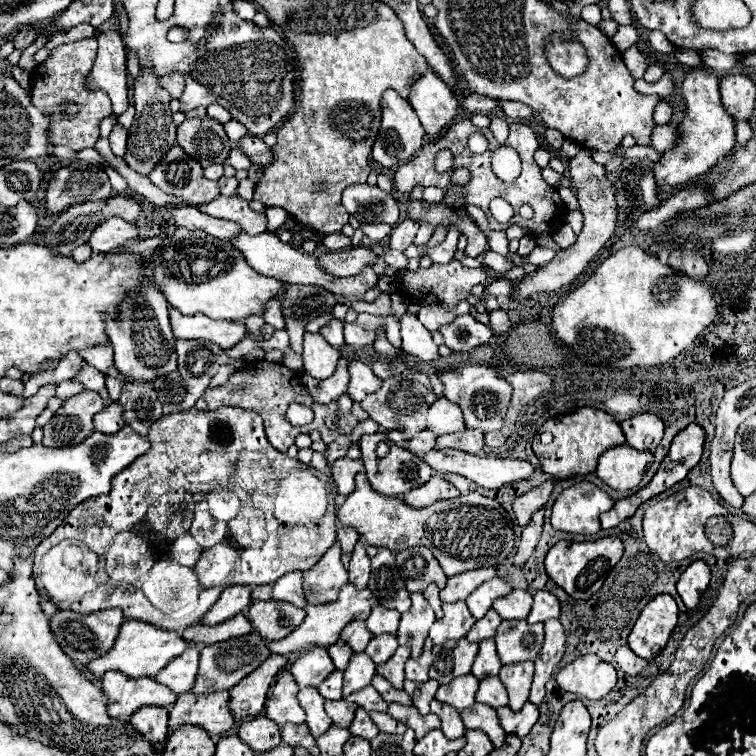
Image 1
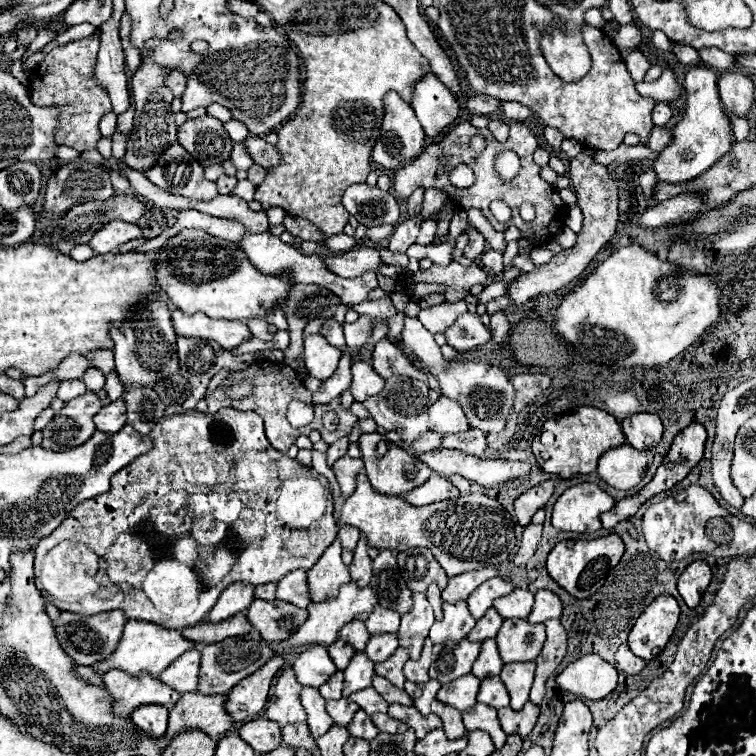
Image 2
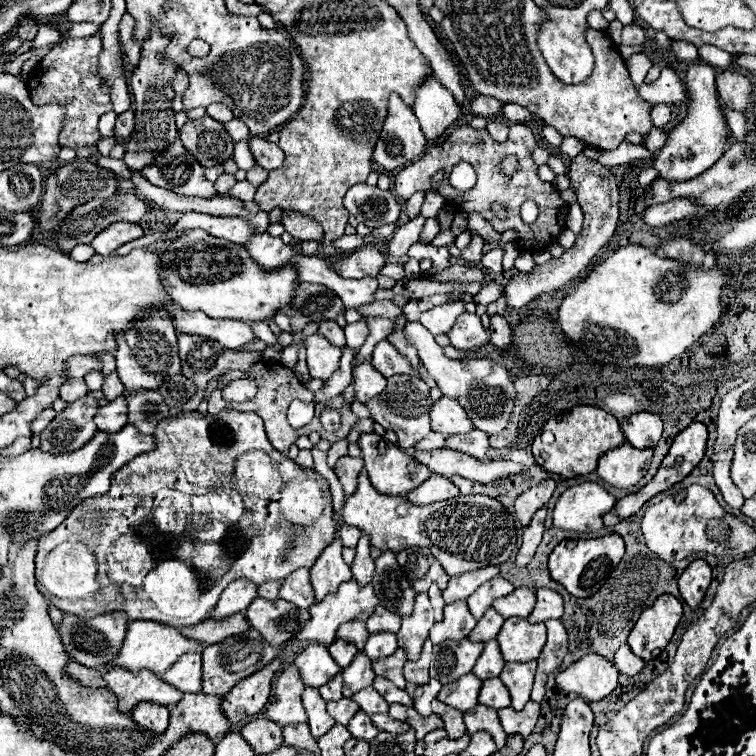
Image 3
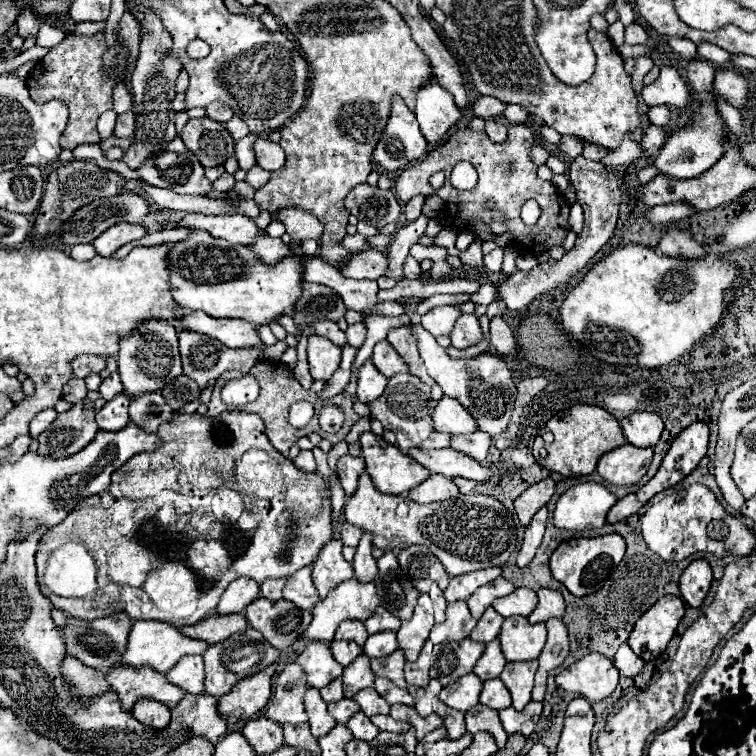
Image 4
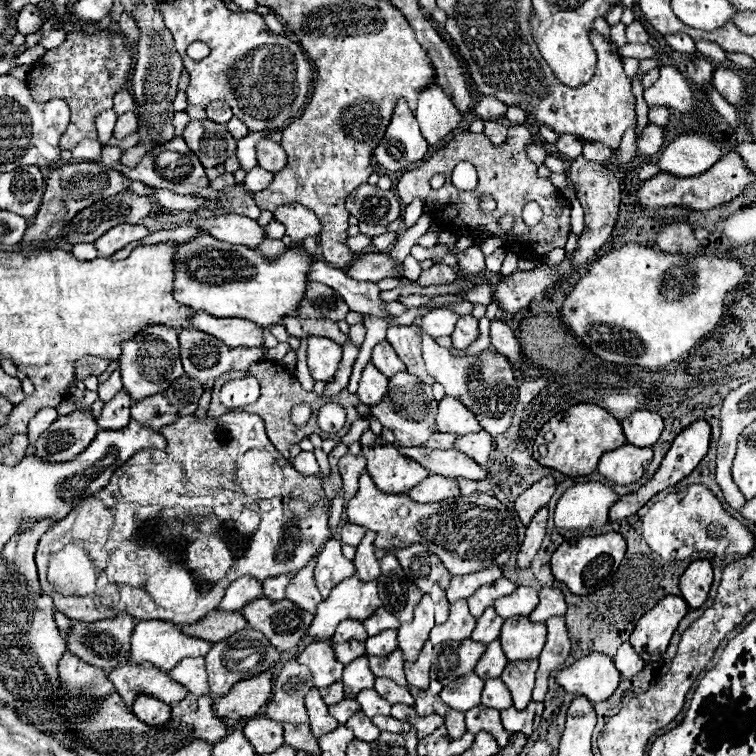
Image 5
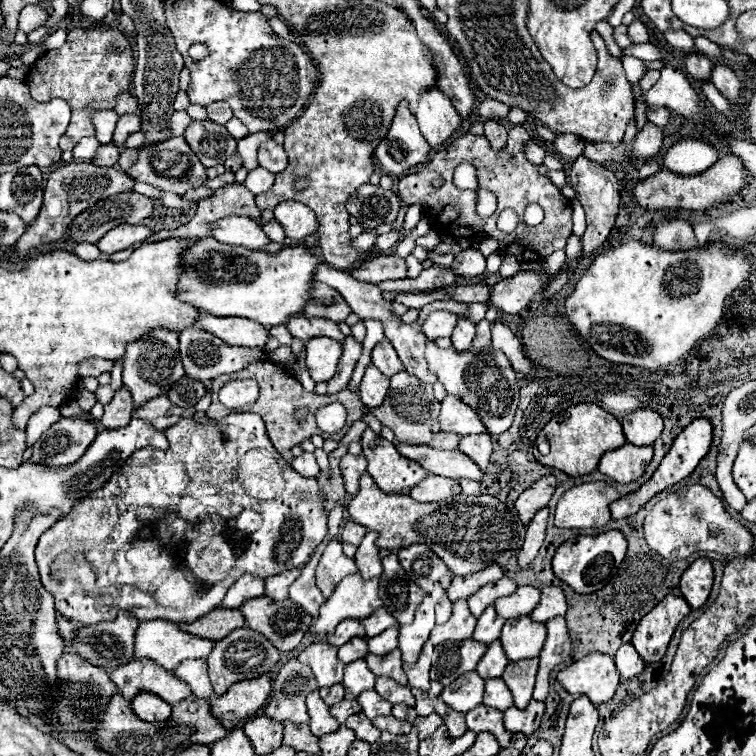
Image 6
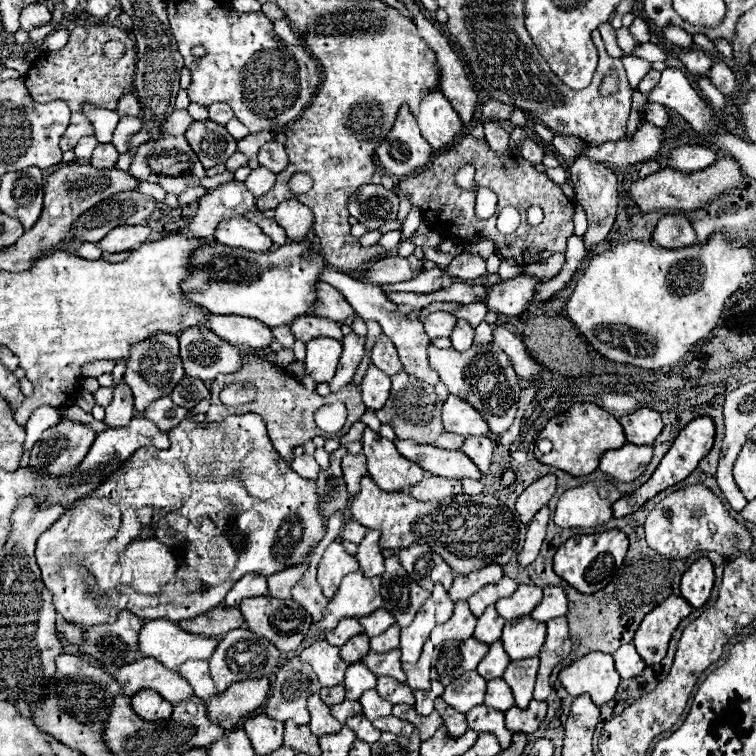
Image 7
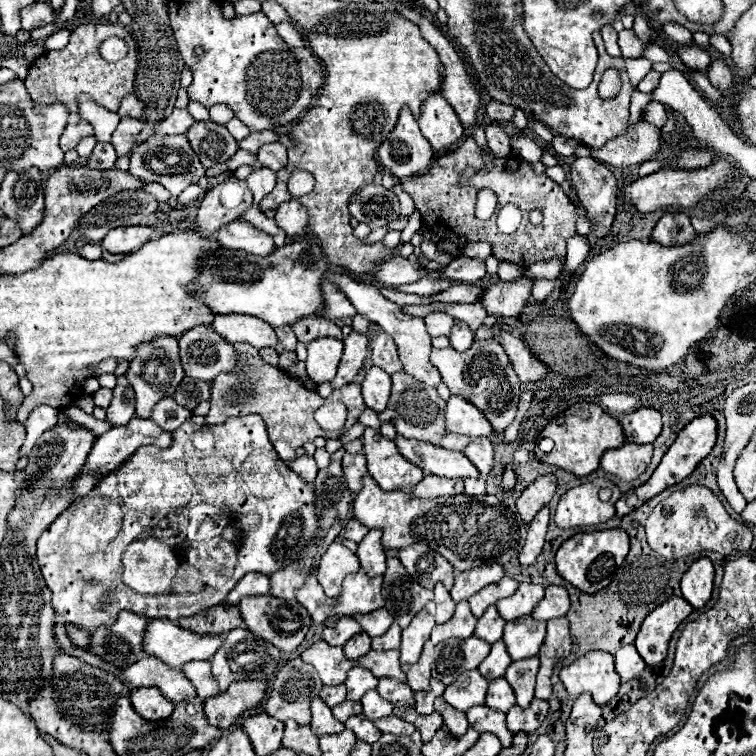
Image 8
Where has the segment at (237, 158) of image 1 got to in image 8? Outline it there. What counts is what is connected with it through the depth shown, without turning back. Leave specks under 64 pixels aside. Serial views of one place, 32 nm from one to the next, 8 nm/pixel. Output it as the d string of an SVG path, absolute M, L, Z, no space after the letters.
M264 130L264 132L256 132L256 134L250 134L248 138L244 138L244 142L240 142L240 148L256 154L256 152L258 152L258 150L260 150L264 144L278 142L278 140L280 140L280 134L278 134L278 132Z

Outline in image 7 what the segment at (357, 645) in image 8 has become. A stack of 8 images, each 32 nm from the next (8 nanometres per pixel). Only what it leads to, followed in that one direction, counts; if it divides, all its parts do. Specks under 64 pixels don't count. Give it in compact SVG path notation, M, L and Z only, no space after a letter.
M360 634L356 638L350 638L350 642L340 648L340 654L342 654L342 658L346 662L358 662L368 652L370 652L370 638L366 634Z

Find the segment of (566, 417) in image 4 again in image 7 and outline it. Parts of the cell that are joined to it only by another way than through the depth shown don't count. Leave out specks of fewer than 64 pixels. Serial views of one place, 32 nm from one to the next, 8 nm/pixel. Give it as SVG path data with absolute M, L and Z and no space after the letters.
M574 404L566 412L554 416L546 424L546 428L538 434L538 440L542 440L542 438L552 440L554 446L552 446L550 454L542 454L540 450L536 450L536 458L542 464L556 466L556 468L560 468L572 476L592 474L598 468L598 462L606 450L620 448L626 442L620 422L596 404Z

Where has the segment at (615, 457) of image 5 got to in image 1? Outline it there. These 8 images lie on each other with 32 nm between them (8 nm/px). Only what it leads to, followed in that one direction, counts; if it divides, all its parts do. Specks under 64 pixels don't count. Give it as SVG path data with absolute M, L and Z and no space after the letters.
M622 444L622 446L606 450L600 456L596 474L610 488L624 492L640 484L650 462L652 462L652 452L632 450L630 446Z

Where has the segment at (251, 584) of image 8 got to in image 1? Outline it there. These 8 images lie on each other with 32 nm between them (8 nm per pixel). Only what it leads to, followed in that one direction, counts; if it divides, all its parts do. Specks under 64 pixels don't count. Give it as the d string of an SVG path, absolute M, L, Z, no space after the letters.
M228 586L222 596L218 598L218 602L208 610L208 614L202 618L200 624L220 624L236 614L240 614L244 608L250 606L250 596L252 596L252 586Z

